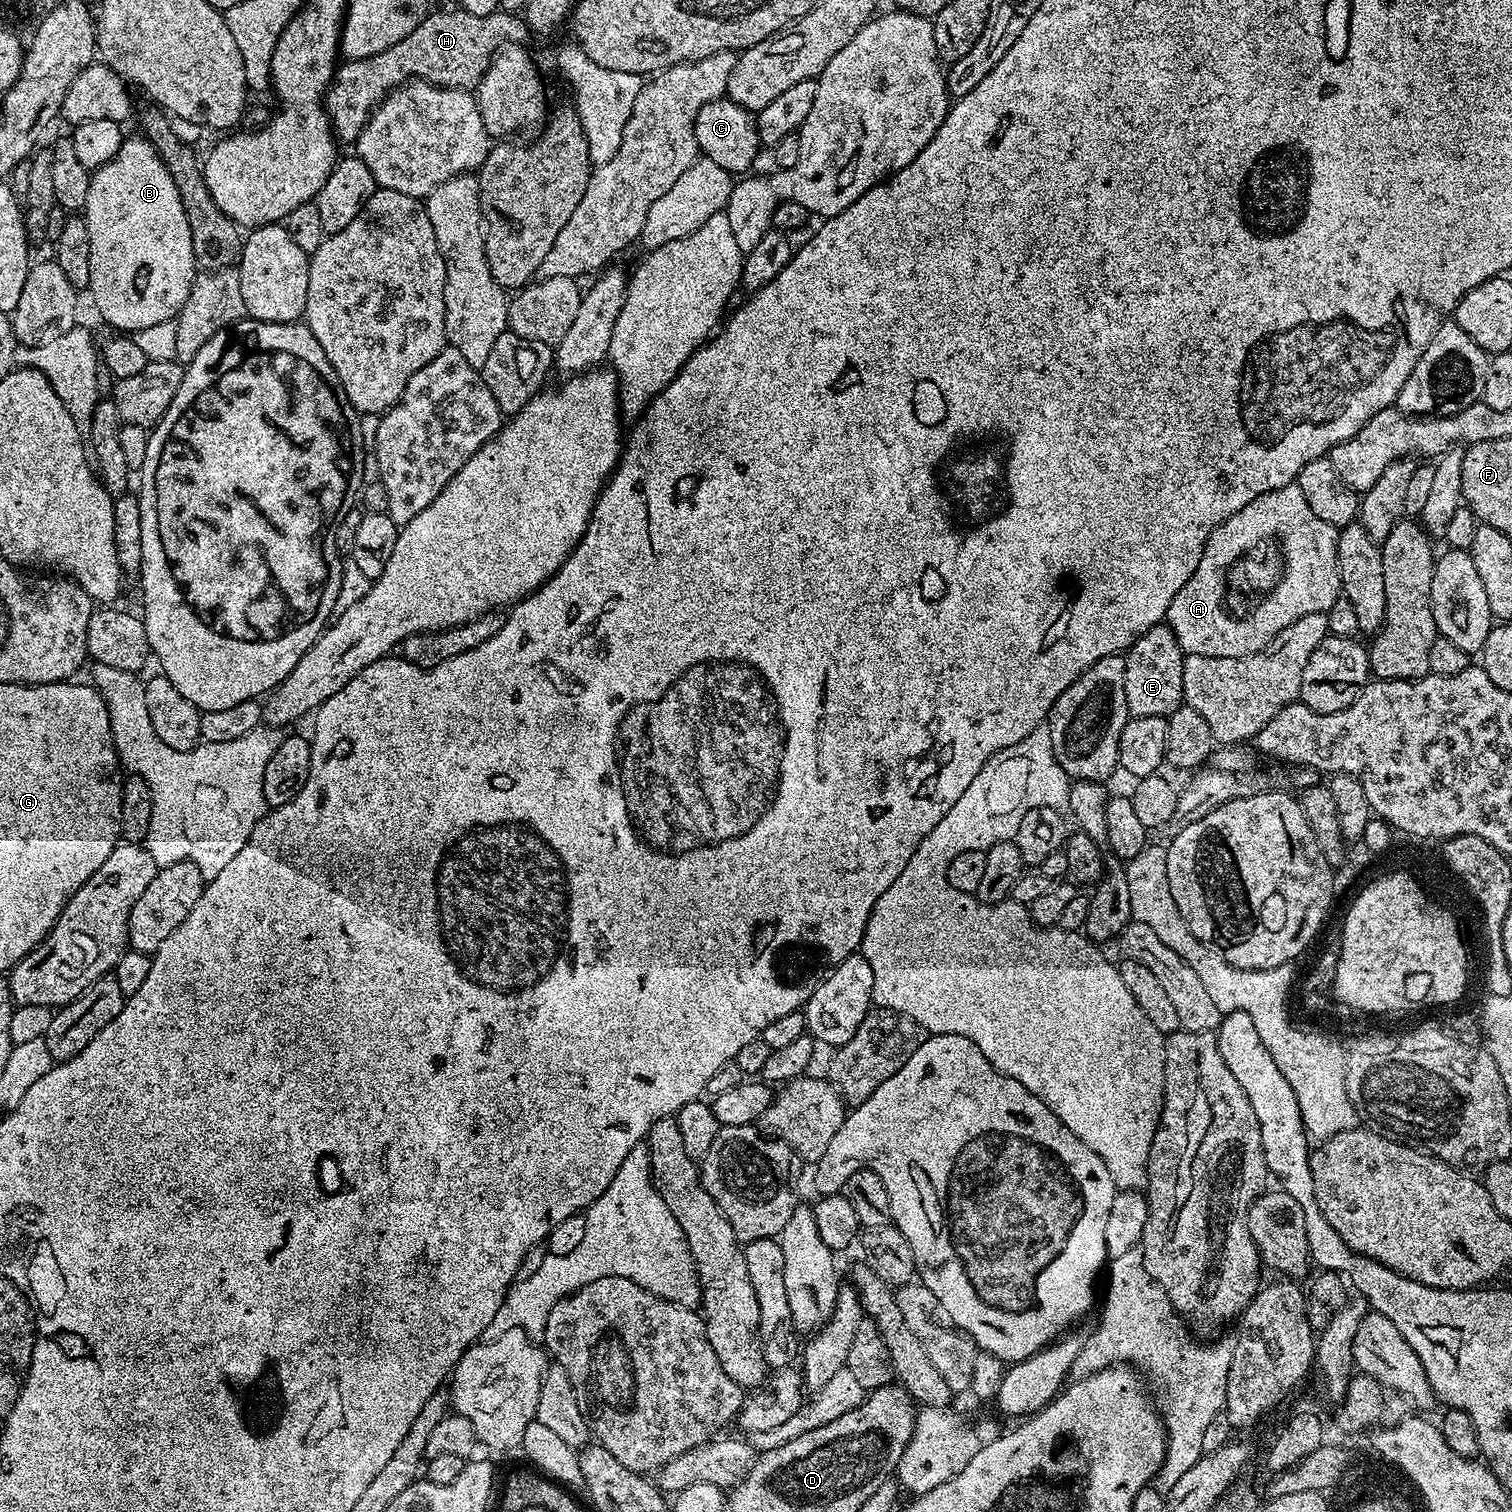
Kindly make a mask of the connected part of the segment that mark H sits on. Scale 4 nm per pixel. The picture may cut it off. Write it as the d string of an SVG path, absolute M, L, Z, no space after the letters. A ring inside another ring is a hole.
M499 10L488 16L455 11L429 11L424 21L414 26L402 42L394 42L394 46L382 50L382 54L374 54L370 58L345 59L337 67L326 97L326 115L332 122L337 141L356 141L375 108L389 92L409 80L428 80L437 88L479 89L497 52L501 48L523 45L524 39L530 36L528 25L519 15Z

